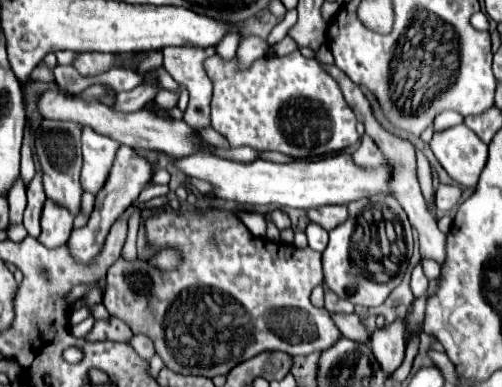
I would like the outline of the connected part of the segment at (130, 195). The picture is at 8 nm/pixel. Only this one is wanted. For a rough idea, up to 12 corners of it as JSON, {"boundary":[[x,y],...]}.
{"boundary":[[117,151],[87,225],[71,233],[77,261],[99,255],[111,225],[151,183],[153,167]]}

